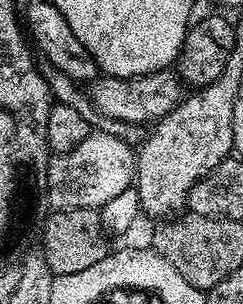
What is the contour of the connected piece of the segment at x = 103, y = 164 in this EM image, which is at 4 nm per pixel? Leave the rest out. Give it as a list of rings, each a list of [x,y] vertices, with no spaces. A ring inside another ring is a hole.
[[[92,130],[89,135],[76,146],[72,152],[61,152],[52,155],[47,162],[47,198],[46,203],[55,210],[70,210],[73,208],[93,208],[101,210],[105,202],[117,198],[121,190],[132,187],[135,178],[136,149],[121,138],[108,132]]]

